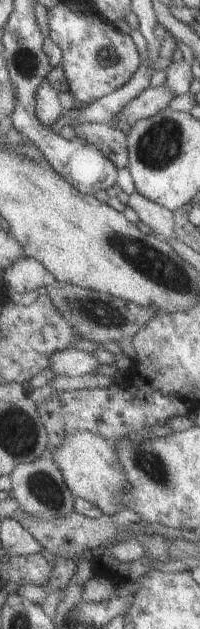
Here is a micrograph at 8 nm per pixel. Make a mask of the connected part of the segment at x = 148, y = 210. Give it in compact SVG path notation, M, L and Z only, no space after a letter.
M136 191L130 196L128 206L132 207L139 218L160 238L180 239L177 233L176 213Z

